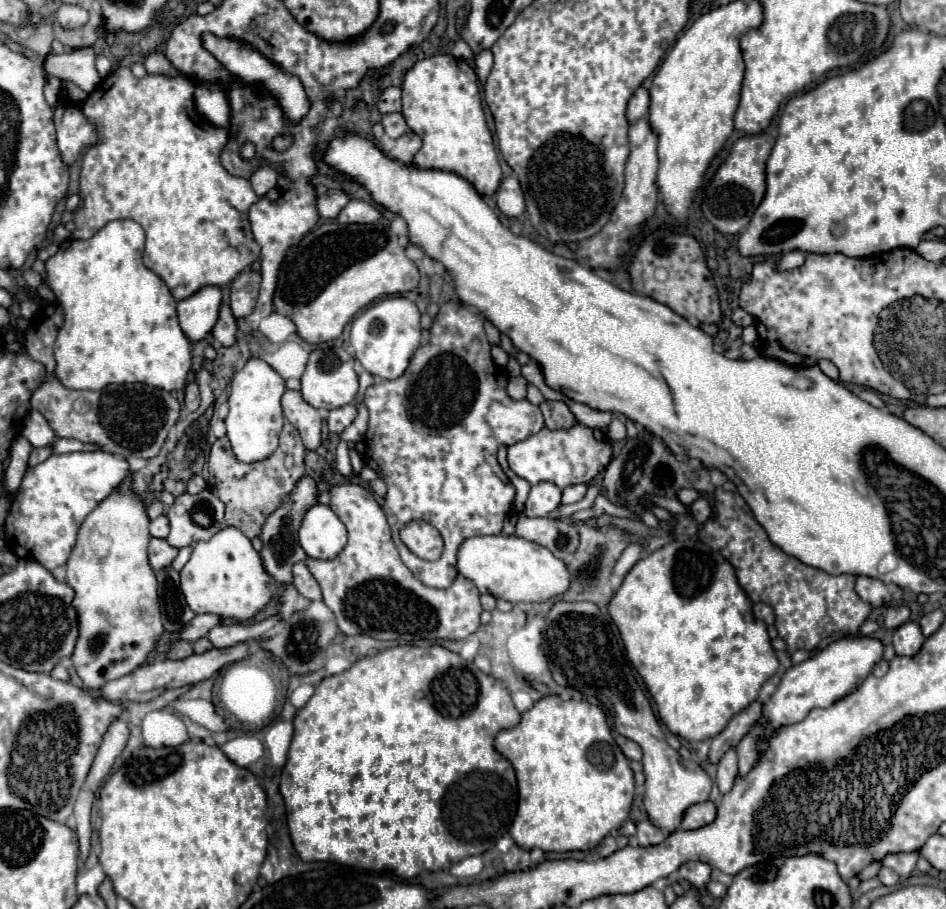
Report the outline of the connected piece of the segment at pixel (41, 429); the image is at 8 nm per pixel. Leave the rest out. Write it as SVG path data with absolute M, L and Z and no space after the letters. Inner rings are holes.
M30 410L30 414L24 420L22 434L24 434L24 438L28 438L28 442L34 448L50 446L56 440L56 434L52 432L52 428L48 426L46 418L38 410Z

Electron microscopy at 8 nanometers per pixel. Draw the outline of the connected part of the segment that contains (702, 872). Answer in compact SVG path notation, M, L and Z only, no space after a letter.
M688 862L678 868L678 874L696 888L704 888L710 880L710 866L704 862Z

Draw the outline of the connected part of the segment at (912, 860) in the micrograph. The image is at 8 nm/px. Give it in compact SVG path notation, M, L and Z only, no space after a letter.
M898 852L898 854L888 854L884 860L882 860L882 866L888 866L892 870L896 870L900 876L910 876L914 866L916 866L916 860L918 860L918 852Z

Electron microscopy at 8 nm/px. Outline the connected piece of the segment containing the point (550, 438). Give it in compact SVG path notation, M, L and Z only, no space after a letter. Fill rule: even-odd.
M576 424L566 432L552 432L542 428L538 434L516 442L508 448L510 470L530 484L552 482L558 488L568 488L574 484L592 484L598 474L604 472L612 460L612 444L608 440L594 440L592 430L584 424Z

